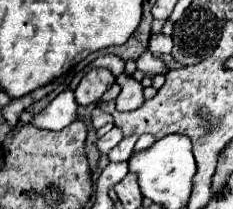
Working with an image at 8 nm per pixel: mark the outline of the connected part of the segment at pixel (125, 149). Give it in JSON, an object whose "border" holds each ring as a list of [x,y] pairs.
{"border":[[[136,135],[132,137],[124,137],[110,153],[108,153],[108,161],[128,161],[132,151],[134,151],[134,143],[136,143]]]}

